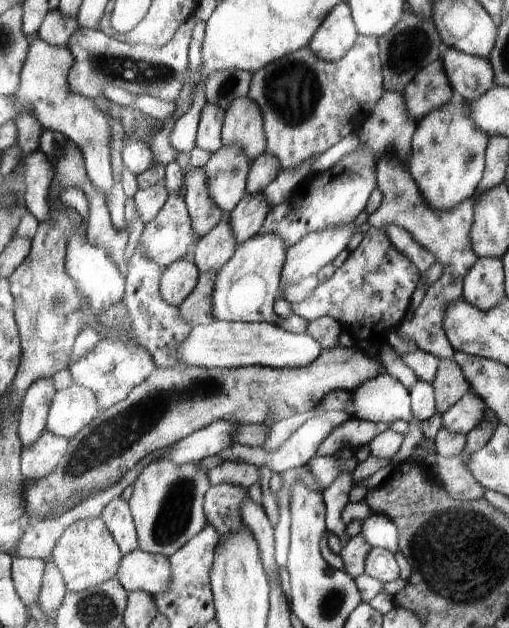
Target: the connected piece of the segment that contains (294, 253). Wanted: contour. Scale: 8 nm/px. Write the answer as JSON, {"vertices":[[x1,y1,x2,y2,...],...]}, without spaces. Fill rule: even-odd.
{"vertices":[[365,211,358,214,355,222,334,229,316,230,301,237,289,246,282,278,301,279,301,276,316,275,325,264,333,262,339,252,345,250,351,240,354,226,361,226,370,217]]}

